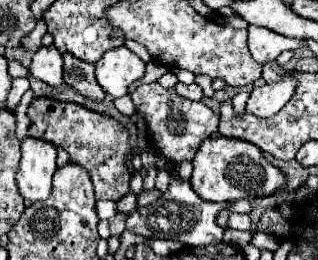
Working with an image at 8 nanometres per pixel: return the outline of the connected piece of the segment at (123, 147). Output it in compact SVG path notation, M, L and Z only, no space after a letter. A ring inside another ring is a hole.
M34 99L28 107L28 117L32 121L28 135L36 139L50 141L54 147L62 147L68 151L70 161L84 167L94 183L96 199L118 201L128 195L130 185L130 171L124 165L126 155L130 153L128 145L128 131L114 119L106 115L94 113L84 109L76 103L58 103L52 99ZM46 115L50 119L46 119Z

